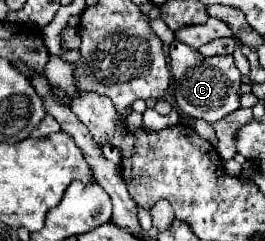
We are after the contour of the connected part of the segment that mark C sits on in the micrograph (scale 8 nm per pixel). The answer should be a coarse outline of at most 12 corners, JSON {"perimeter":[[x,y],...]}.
{"perimeter":[[169,45],[181,113],[217,123],[241,97],[233,55]]}

